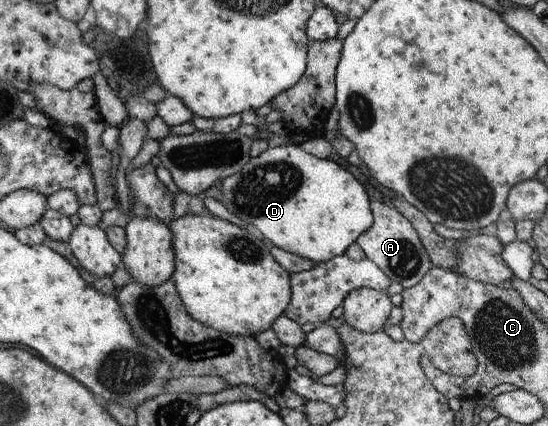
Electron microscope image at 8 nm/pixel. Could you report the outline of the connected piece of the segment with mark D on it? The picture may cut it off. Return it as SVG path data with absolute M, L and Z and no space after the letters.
M300 145L268 148L259 157L246 158L245 165L238 173L229 175L219 184L223 196L220 203L229 213L257 228L277 248L315 263L327 262L346 254L347 249L373 227L371 201L363 185L335 161L318 159L304 151Z

